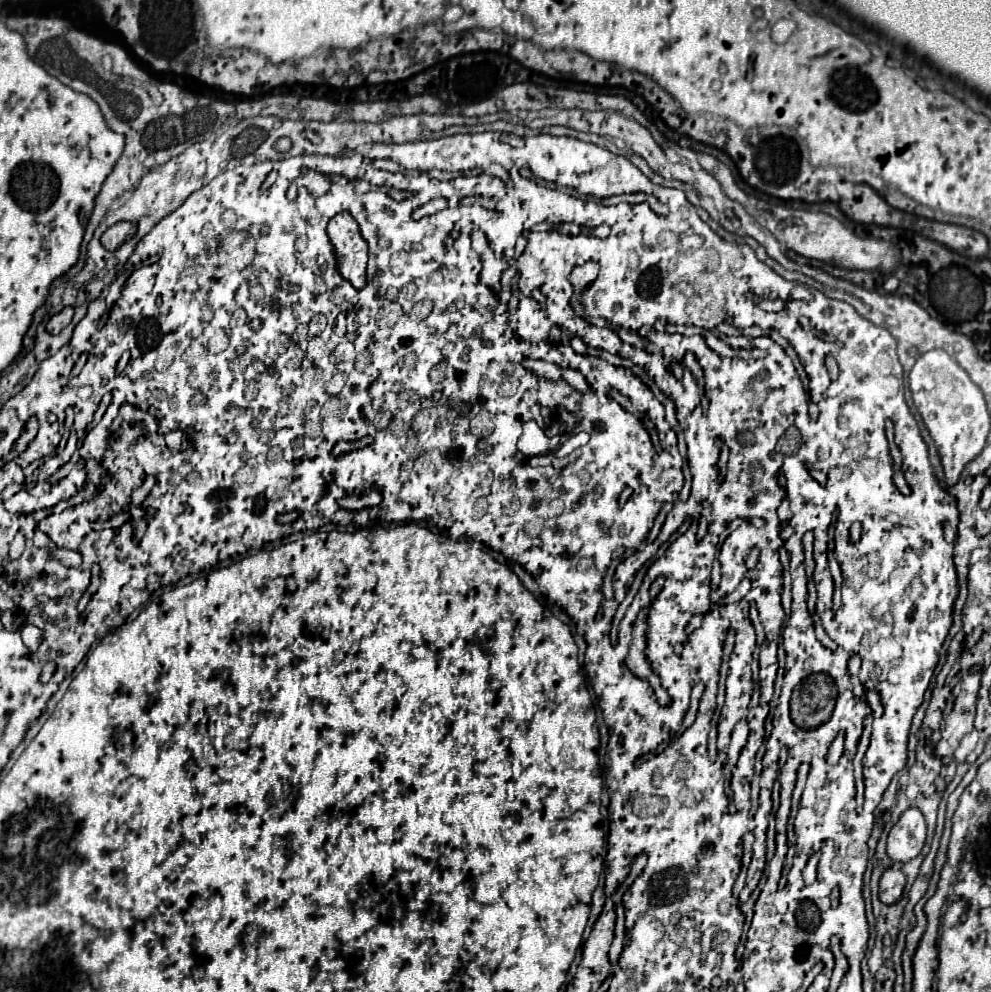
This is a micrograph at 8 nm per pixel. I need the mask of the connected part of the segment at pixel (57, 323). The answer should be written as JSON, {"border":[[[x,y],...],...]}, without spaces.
{"border":[[[67,306],[67,308],[63,308],[59,314],[55,314],[55,316],[47,322],[45,328],[47,328],[49,334],[55,336],[55,334],[59,334],[59,332],[61,332],[69,322],[71,322],[71,318],[73,318],[73,308]]]}

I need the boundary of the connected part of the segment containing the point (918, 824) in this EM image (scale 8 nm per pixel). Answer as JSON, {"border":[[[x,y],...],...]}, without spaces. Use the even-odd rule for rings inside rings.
{"border":[[[907,808],[887,836],[889,858],[899,862],[907,862],[915,858],[925,844],[925,832],[927,826],[921,810]]]}

